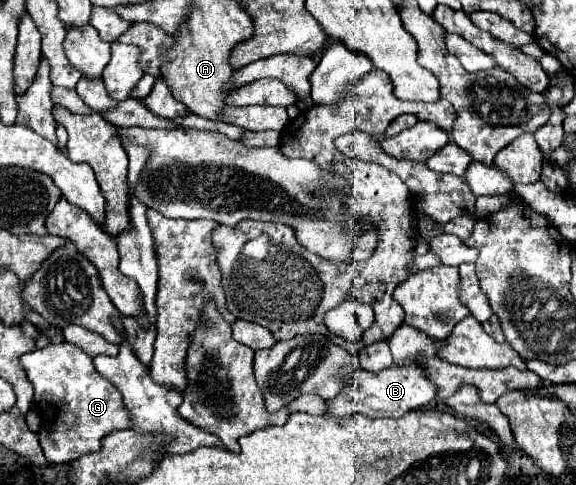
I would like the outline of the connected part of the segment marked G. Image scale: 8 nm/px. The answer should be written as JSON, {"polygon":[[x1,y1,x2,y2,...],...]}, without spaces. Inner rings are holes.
{"polygon":[[67,341,59,343,59,345,49,343,43,349,35,349,31,353,25,353,23,357,19,357,19,363,21,363,23,371,27,373,27,379,35,387,35,399,33,401,35,401,37,409,43,413,45,423,39,429,39,441,41,441,43,453,45,453,49,463,69,463,69,461,79,459,85,453,99,451,101,439,105,435,119,431,119,429,131,429,133,427,133,421,125,409,121,393,105,377,101,377,95,371,93,357,87,355,81,347,67,343]]}

